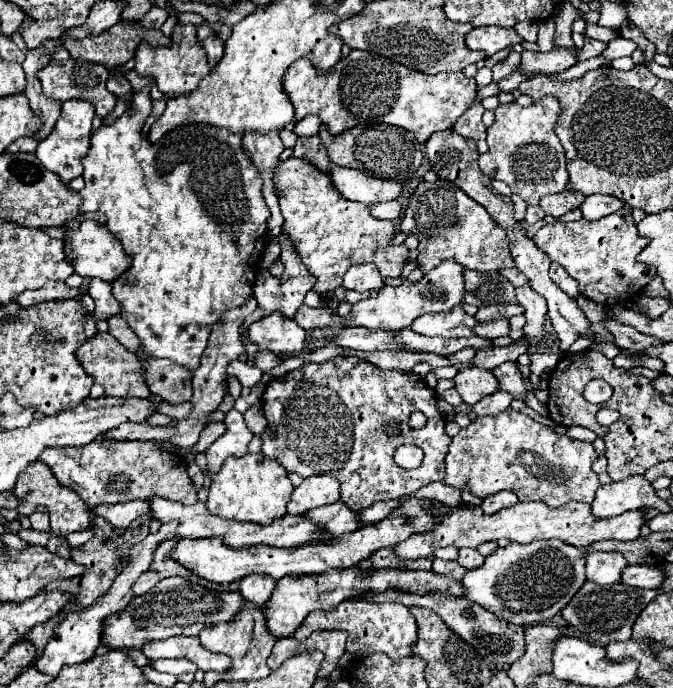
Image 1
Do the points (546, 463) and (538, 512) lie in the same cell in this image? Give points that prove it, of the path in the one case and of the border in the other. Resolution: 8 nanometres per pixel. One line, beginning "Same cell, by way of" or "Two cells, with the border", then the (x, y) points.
Two cells, with the border (519, 502), (544, 502), (553, 508), (561, 507), (571, 502), (591, 504)

